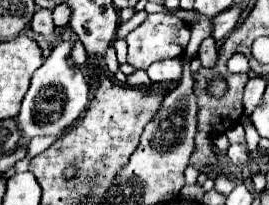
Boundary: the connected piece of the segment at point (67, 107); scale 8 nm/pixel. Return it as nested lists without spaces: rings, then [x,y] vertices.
[[[73,42],[57,44],[49,58],[35,70],[31,78],[31,88],[25,94],[17,116],[17,128],[27,140],[35,136],[61,136],[77,122],[77,118],[87,108],[89,86],[79,66],[71,60],[71,48]]]

